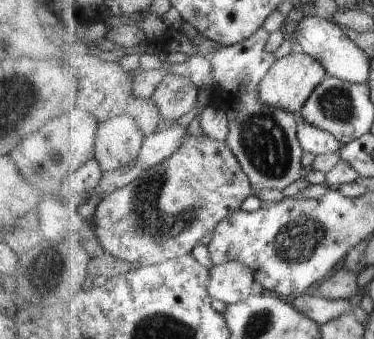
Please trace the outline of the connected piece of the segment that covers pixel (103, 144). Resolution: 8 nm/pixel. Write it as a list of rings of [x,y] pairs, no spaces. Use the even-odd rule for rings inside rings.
[[[116,116],[100,123],[94,157],[103,172],[132,166],[142,153],[145,139],[136,119]]]

